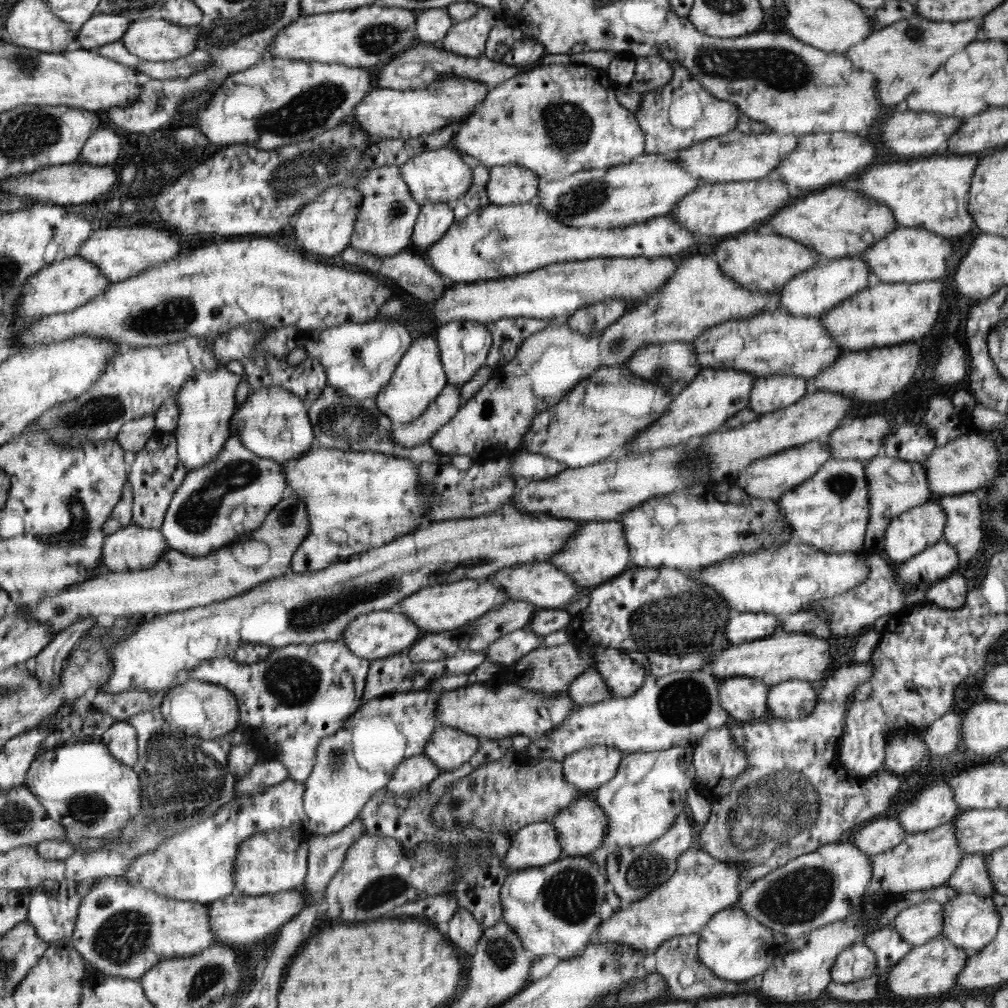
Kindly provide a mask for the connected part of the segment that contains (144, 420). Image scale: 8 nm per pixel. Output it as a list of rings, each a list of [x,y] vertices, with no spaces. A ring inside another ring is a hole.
[[[155,413],[124,423],[116,437],[125,451],[137,453],[156,433]]]

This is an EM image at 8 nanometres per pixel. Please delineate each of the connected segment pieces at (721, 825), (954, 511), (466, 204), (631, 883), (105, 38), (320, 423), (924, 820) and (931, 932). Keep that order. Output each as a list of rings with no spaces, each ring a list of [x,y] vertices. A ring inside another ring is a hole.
[[[870,661],[857,662],[853,666],[842,666],[838,670],[834,670],[834,674],[828,678],[828,682],[822,684],[822,688],[818,690],[818,700],[812,714],[805,716],[802,719],[775,719],[774,722],[757,722],[757,724],[746,724],[744,728],[732,727],[731,733],[734,735],[737,745],[748,755],[749,763],[747,768],[742,774],[736,777],[732,783],[732,789],[728,794],[722,795],[720,798],[712,801],[712,810],[708,821],[704,825],[704,829],[700,831],[699,844],[702,850],[707,854],[714,856],[720,862],[728,863],[729,865],[736,865],[741,870],[741,878],[746,884],[750,884],[759,878],[766,877],[768,873],[774,872],[781,866],[784,866],[788,861],[800,857],[802,854],[809,854],[813,851],[819,850],[822,846],[828,844],[839,843],[842,840],[843,832],[858,826],[859,824],[870,822],[874,820],[875,816],[882,814],[888,810],[890,806],[890,798],[898,793],[898,788],[901,786],[901,779],[894,773],[889,773],[886,768],[880,768],[874,775],[870,777],[857,777],[850,774],[839,762],[837,761],[837,750],[839,749],[839,740],[842,731],[845,727],[845,718],[849,707],[848,698],[854,694],[854,691],[865,683],[867,678],[873,675],[873,664]]]
[[[981,493],[946,495],[933,500],[947,516],[944,542],[956,549],[961,564],[974,558],[987,536]]]
[[[482,164],[472,168],[473,181],[472,186],[453,203],[455,211],[454,222],[460,222],[469,214],[475,213],[477,210],[491,204],[487,193],[487,184],[489,181],[489,168]]]
[[[684,812],[676,818],[675,823],[659,841],[652,842],[648,846],[616,850],[608,859],[605,872],[608,873],[614,892],[621,898],[622,903],[627,905],[639,901],[650,894],[652,890],[656,890],[660,885],[670,880],[678,872],[678,860],[686,853],[686,850],[691,849],[694,833],[688,816]]]
[[[112,14],[92,15],[77,31],[78,48],[97,48],[122,40],[131,26],[131,19]]]
[[[326,386],[323,393],[309,405],[308,414],[316,432],[316,442],[326,449],[340,449],[351,453],[372,451],[384,453],[395,457],[410,459],[415,463],[435,462],[436,464],[451,463],[451,455],[438,453],[430,445],[430,441],[413,447],[406,448],[396,445],[392,441],[393,424],[391,420],[377,407],[375,397],[356,401],[341,390]]]
[[[948,783],[938,784],[918,792],[914,802],[899,814],[898,822],[907,834],[916,834],[947,824],[958,813],[960,809],[954,802],[952,788]]]
[[[922,901],[902,910],[891,925],[913,947],[941,936],[944,910],[938,901]]]

